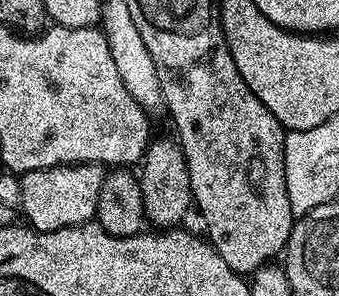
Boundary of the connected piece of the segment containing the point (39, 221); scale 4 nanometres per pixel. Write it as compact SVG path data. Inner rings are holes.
M66 164L65 166L61 166L60 168L42 168L41 170L33 170L32 172L24 172L22 175L18 177L19 180L19 204L18 207L21 209L23 207L23 212L27 215L26 223L30 225L30 227L34 228L37 232L52 232L53 230L61 230L62 228L71 228L74 224L85 224L96 219L96 212L97 212L97 204L98 204L98 195L101 194L102 184L105 183L107 180L108 173L105 171L104 165L101 164Z

